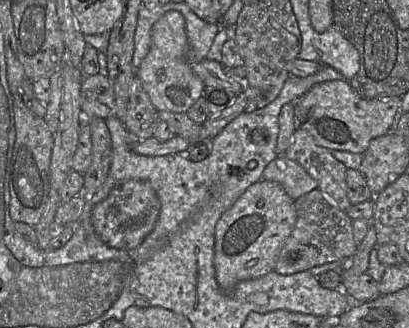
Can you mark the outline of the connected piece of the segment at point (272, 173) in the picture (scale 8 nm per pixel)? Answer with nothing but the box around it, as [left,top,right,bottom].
[262,155,318,201]

